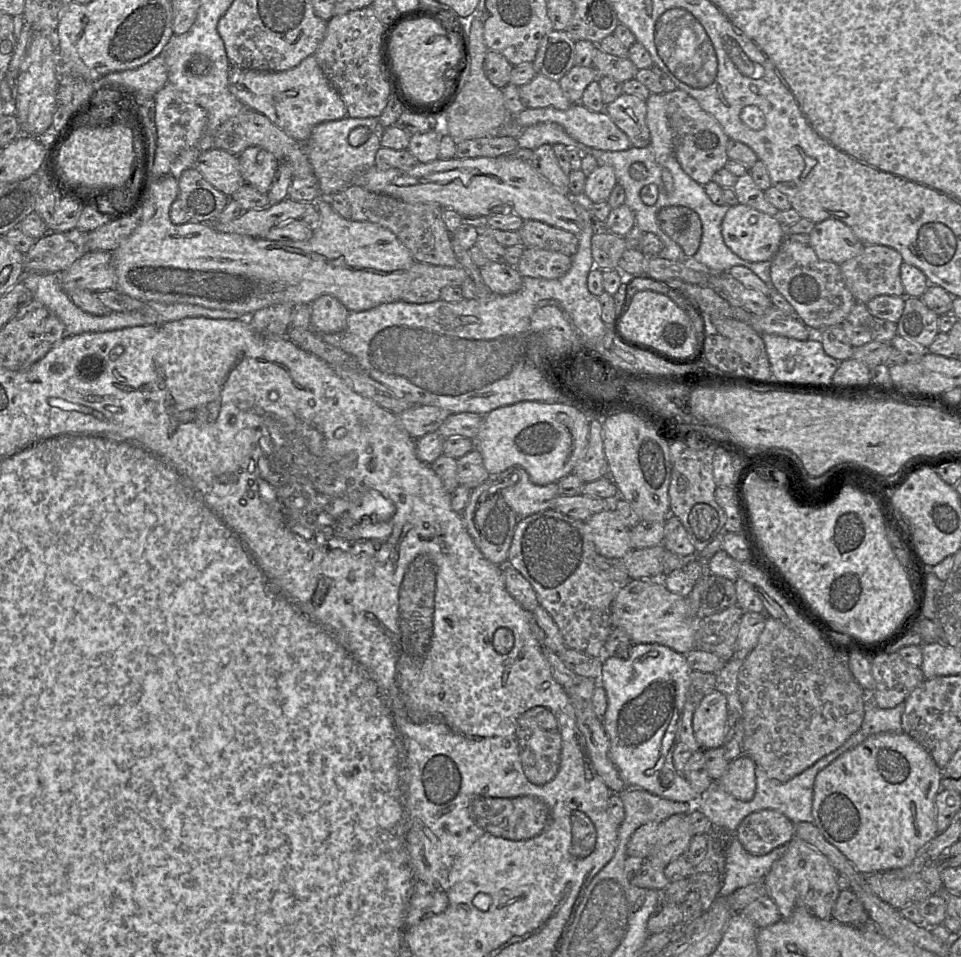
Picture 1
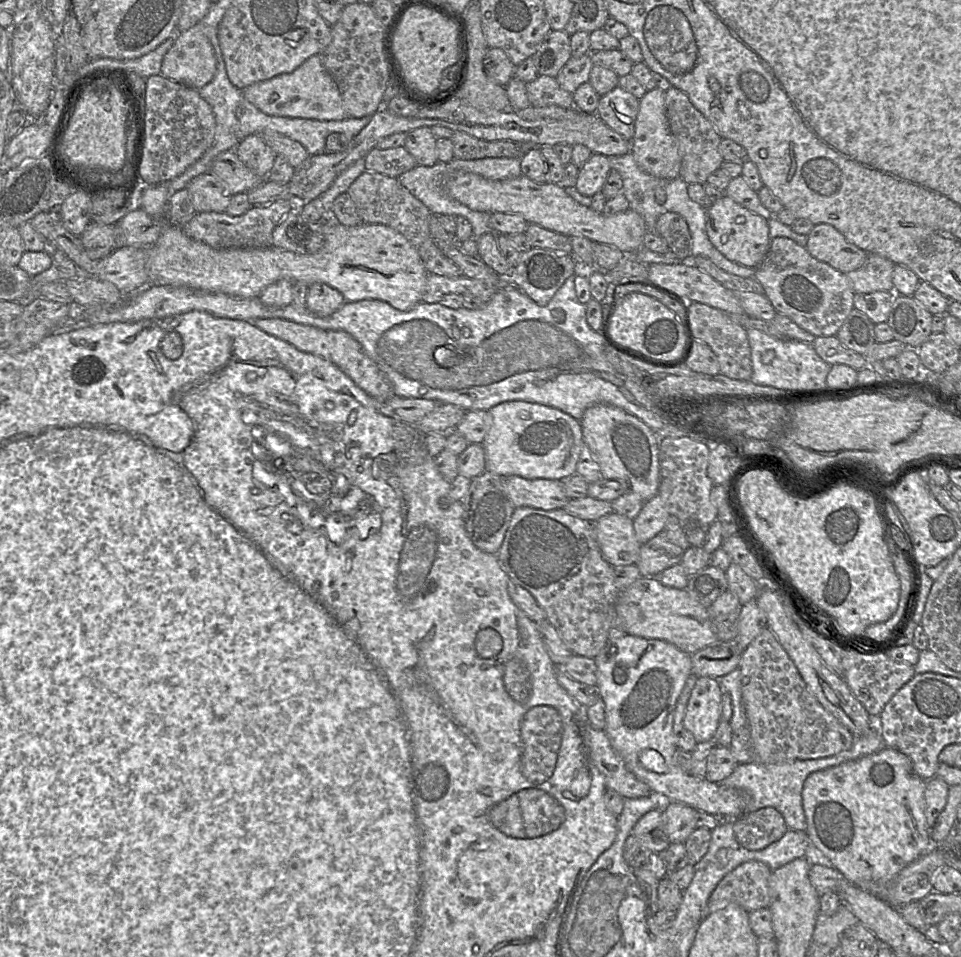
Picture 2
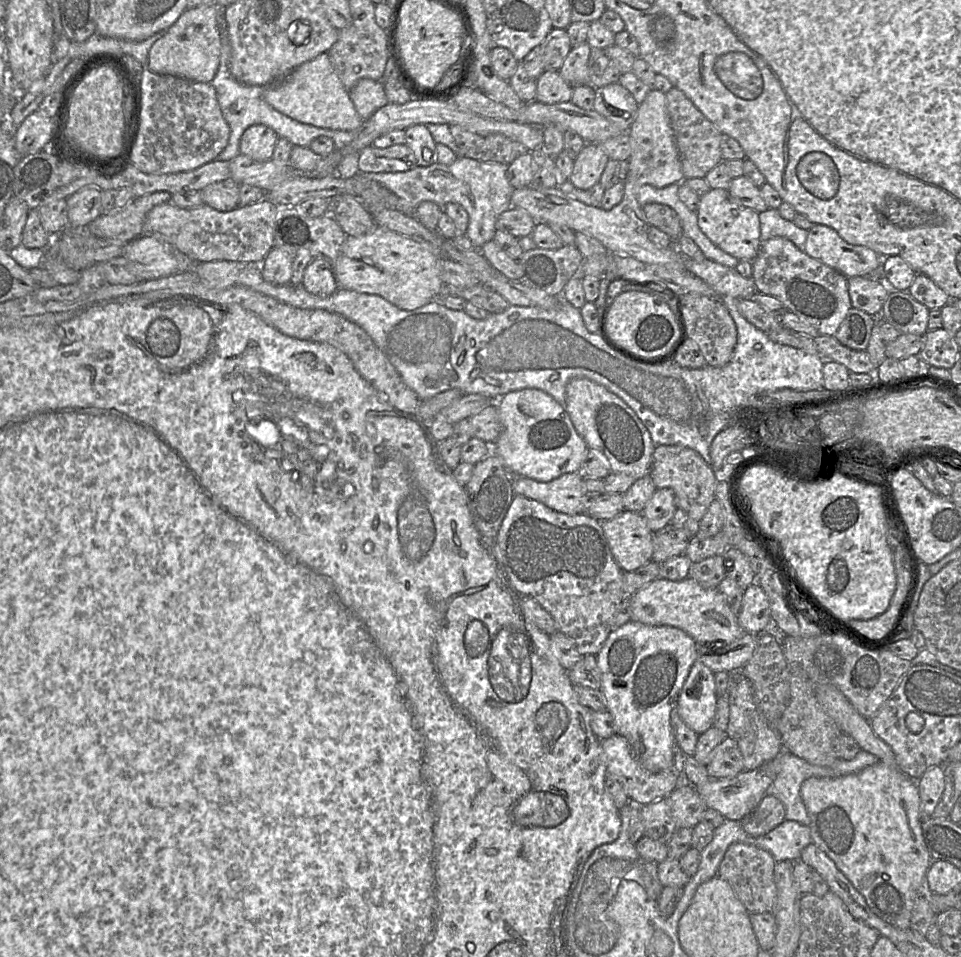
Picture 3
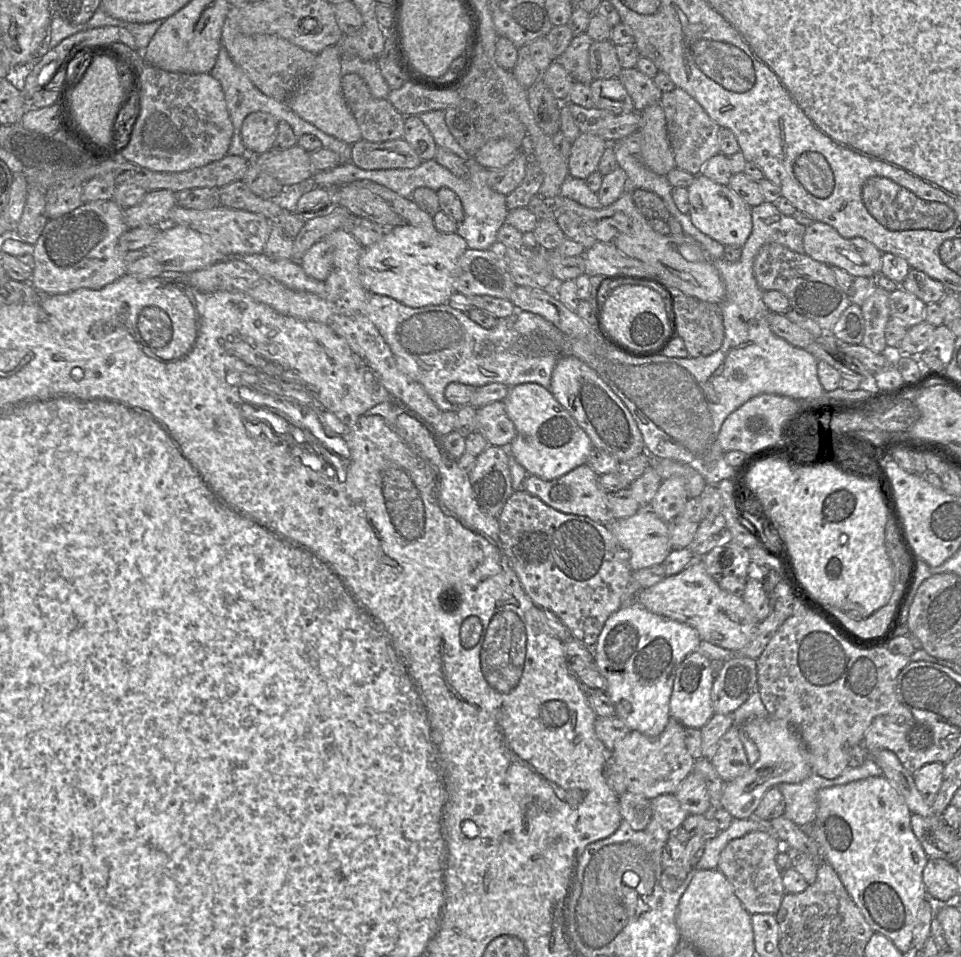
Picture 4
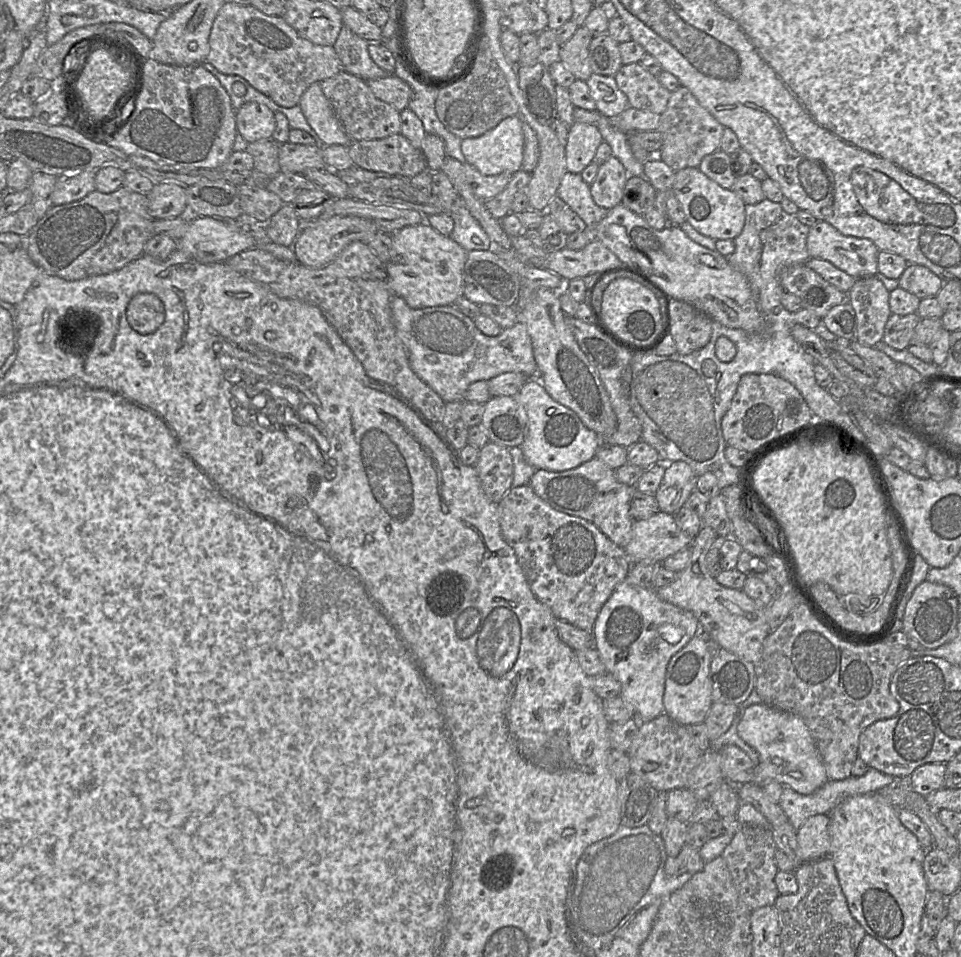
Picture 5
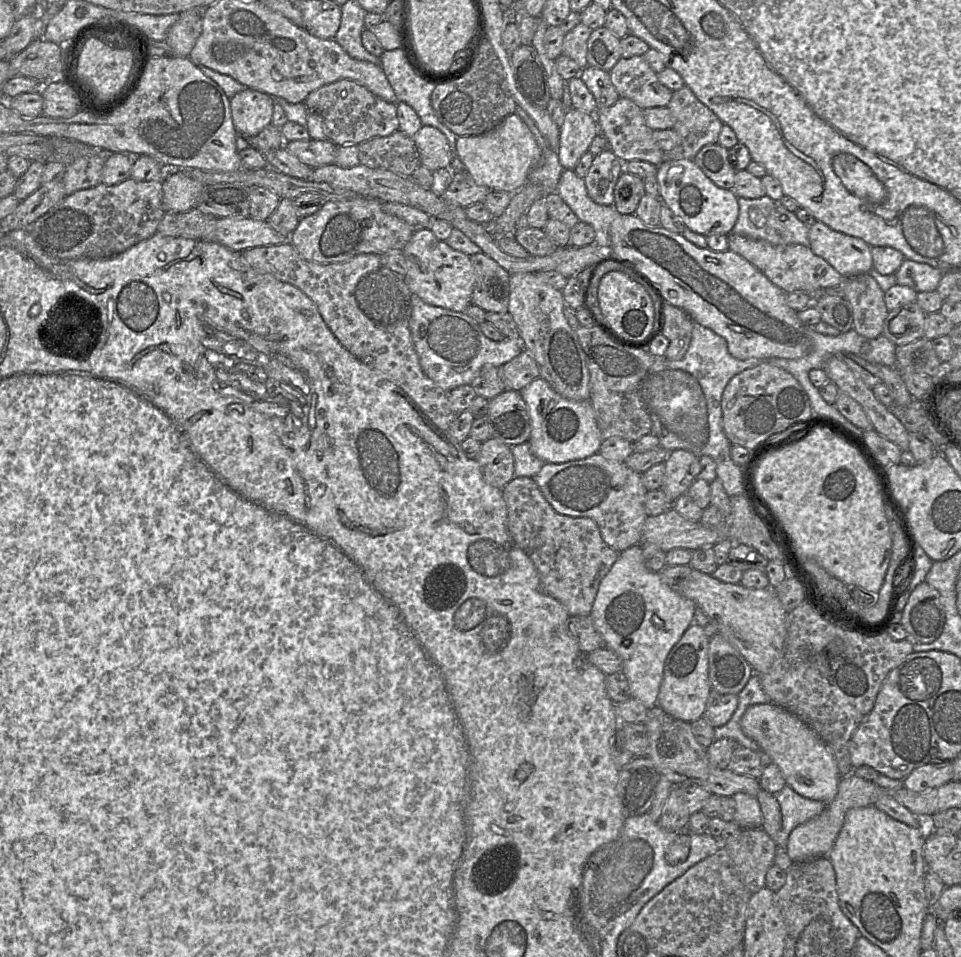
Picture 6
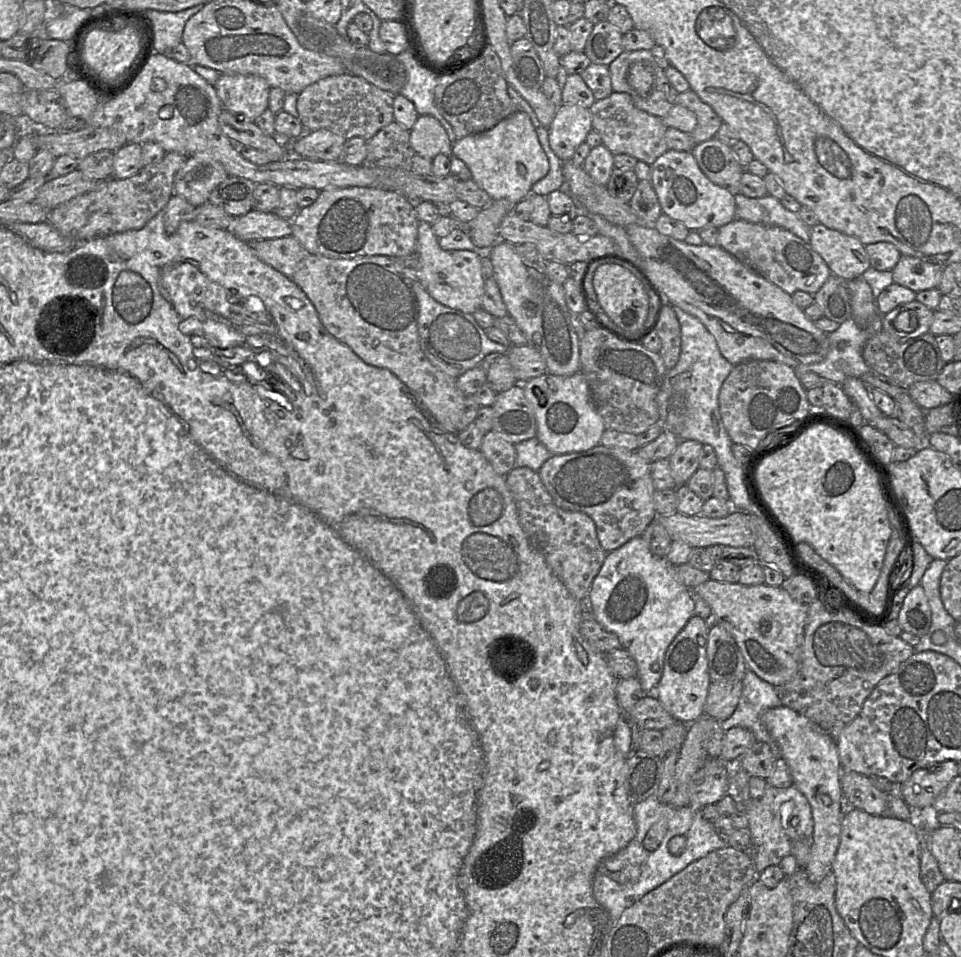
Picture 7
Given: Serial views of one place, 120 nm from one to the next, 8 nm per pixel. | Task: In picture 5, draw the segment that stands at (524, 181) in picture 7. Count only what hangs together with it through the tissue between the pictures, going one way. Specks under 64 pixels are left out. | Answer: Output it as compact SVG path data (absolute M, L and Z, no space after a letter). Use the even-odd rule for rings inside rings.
M518 115L503 119L497 126L478 137L461 140L461 151L467 163L483 175L497 175L502 172L516 173L522 168L523 148L524 136Z

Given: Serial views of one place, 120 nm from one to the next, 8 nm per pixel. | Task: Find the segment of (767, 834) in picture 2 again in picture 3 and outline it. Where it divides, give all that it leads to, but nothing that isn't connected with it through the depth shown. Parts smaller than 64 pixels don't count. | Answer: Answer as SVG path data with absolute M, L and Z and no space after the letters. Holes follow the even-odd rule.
M766 795L759 805L741 821L743 830L752 837L764 836L785 821L783 803Z

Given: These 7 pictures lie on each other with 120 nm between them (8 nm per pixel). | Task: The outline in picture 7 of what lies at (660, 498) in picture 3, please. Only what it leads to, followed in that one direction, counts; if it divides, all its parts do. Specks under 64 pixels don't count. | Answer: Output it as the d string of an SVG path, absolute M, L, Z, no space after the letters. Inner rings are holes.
M681 440L668 458L671 474L678 486L687 484L699 468L703 444L696 440Z

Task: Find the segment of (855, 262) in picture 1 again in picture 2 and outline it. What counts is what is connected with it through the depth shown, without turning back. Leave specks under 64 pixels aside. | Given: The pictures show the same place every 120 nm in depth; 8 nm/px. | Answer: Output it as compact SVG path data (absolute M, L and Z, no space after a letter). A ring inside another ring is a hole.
M868 254L862 266L847 273L855 293L890 291L895 264L878 254Z

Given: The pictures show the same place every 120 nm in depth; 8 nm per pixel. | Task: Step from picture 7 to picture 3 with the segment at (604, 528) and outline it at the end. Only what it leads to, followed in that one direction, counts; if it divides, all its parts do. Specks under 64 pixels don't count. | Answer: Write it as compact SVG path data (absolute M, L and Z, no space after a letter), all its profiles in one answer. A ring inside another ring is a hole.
M581 472L567 473L549 482L517 477L513 482L516 495L539 501L552 510L575 515L585 513L589 501Z

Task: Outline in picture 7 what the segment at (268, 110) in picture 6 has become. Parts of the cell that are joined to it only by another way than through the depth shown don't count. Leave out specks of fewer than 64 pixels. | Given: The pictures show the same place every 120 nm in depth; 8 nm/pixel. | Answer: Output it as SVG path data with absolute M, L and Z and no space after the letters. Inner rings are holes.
M220 75L214 85L223 108L255 122L269 108L270 86L254 75Z

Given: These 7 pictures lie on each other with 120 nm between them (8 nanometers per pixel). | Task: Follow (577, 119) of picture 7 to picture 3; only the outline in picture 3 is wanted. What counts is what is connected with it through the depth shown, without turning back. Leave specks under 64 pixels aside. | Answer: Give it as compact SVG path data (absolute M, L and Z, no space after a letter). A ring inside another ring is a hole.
M586 143L574 159L573 171L569 180L575 187L589 190L600 181L609 159L599 143Z

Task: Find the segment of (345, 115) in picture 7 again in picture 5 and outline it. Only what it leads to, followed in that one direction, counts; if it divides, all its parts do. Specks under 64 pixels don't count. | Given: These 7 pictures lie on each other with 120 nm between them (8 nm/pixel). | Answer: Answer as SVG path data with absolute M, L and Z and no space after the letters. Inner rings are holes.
M341 71L323 80L321 88L350 141L383 139L401 132L400 112L378 99L362 78Z

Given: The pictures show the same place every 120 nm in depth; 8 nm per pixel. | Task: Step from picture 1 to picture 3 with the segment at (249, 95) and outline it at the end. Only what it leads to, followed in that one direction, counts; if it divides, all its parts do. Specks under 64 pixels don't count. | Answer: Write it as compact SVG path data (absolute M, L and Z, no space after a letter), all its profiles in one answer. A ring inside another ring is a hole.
M328 52L301 64L290 74L264 88L263 99L280 113L301 123L331 130L356 130L363 120L336 73Z

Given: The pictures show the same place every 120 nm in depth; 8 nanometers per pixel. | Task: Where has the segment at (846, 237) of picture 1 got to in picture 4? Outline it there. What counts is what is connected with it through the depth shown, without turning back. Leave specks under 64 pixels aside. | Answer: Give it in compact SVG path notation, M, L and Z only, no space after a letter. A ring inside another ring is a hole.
M814 221L806 227L803 237L805 254L812 259L838 267L855 276L873 277L881 271L882 252L862 237L845 238L827 223Z

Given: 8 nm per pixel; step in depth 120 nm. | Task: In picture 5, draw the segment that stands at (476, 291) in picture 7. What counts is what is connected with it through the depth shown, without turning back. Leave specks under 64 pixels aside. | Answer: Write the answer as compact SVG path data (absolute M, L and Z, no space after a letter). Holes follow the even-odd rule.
M426 221L406 226L391 234L392 248L390 260L385 264L387 284L394 296L403 298L412 308L426 308L453 305L463 295L464 266L467 252L449 236L444 236Z

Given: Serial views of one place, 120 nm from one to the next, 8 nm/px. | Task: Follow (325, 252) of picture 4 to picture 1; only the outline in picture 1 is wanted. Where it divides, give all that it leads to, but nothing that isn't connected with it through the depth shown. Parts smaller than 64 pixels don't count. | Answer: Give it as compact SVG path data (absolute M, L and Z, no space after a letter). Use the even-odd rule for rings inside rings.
M322 295L310 304L310 328L317 333L339 333L346 329L350 311L335 297Z

